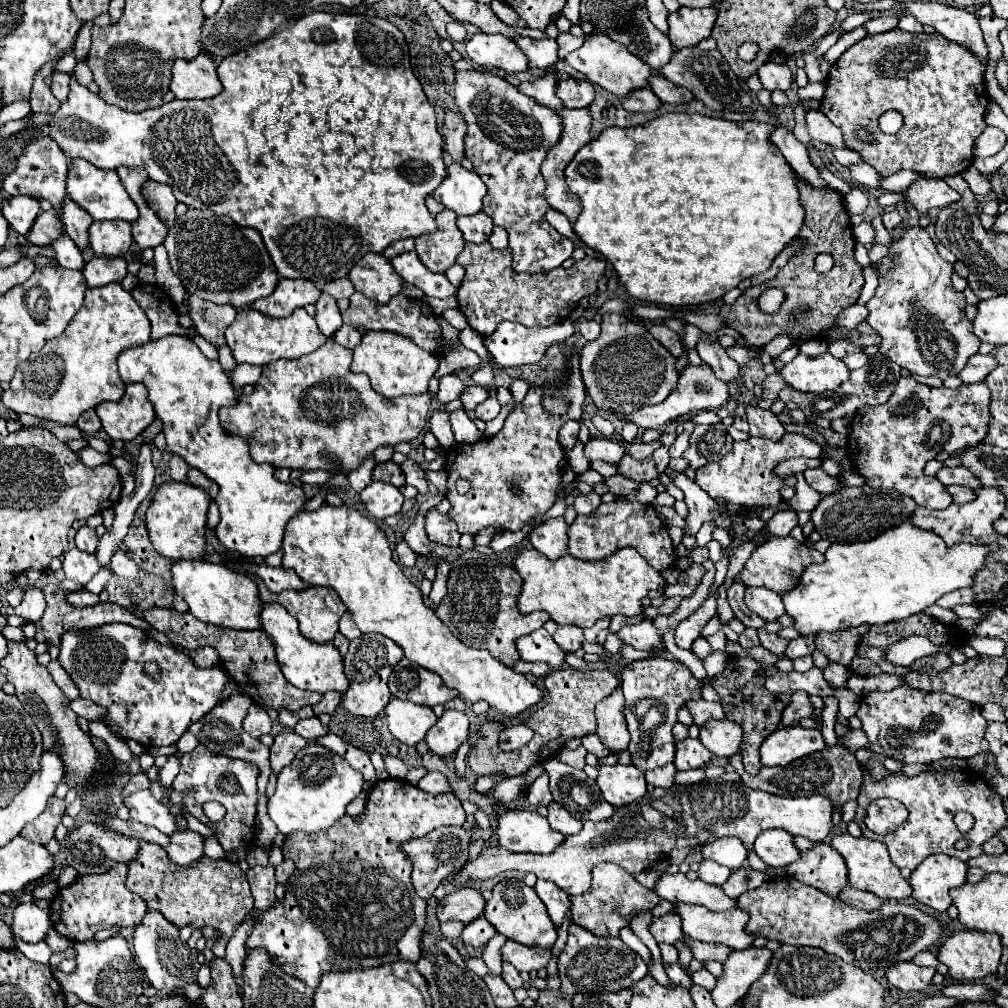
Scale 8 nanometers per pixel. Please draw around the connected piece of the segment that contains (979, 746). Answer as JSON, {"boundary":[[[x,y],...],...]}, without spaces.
{"boundary":[[[907,685],[895,687],[893,691],[871,691],[861,699],[857,717],[861,719],[863,731],[869,737],[869,749],[899,759],[901,763],[933,763],[947,757],[969,759],[973,755],[989,753],[989,743],[985,743],[985,727],[989,723],[981,715],[979,707],[943,691],[921,691]]]}

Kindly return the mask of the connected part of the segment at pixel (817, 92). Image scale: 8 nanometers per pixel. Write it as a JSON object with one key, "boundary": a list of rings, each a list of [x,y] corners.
{"boundary":[[[821,81],[821,83],[807,83],[807,87],[799,89],[799,99],[809,99],[809,97],[821,99],[823,93],[825,93],[825,81]]]}

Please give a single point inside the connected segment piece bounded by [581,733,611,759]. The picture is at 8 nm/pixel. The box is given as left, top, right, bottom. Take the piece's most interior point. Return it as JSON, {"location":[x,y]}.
{"location":[591,742]}

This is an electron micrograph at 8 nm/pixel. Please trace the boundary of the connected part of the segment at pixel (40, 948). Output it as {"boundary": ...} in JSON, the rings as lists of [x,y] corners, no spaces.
{"boundary":[[[13,939],[15,941],[15,947],[27,957],[27,959],[31,959],[31,961],[37,961],[37,963],[49,963],[49,947],[41,941],[41,943],[37,943],[37,945],[29,945],[29,943],[25,943],[23,939]]]}

